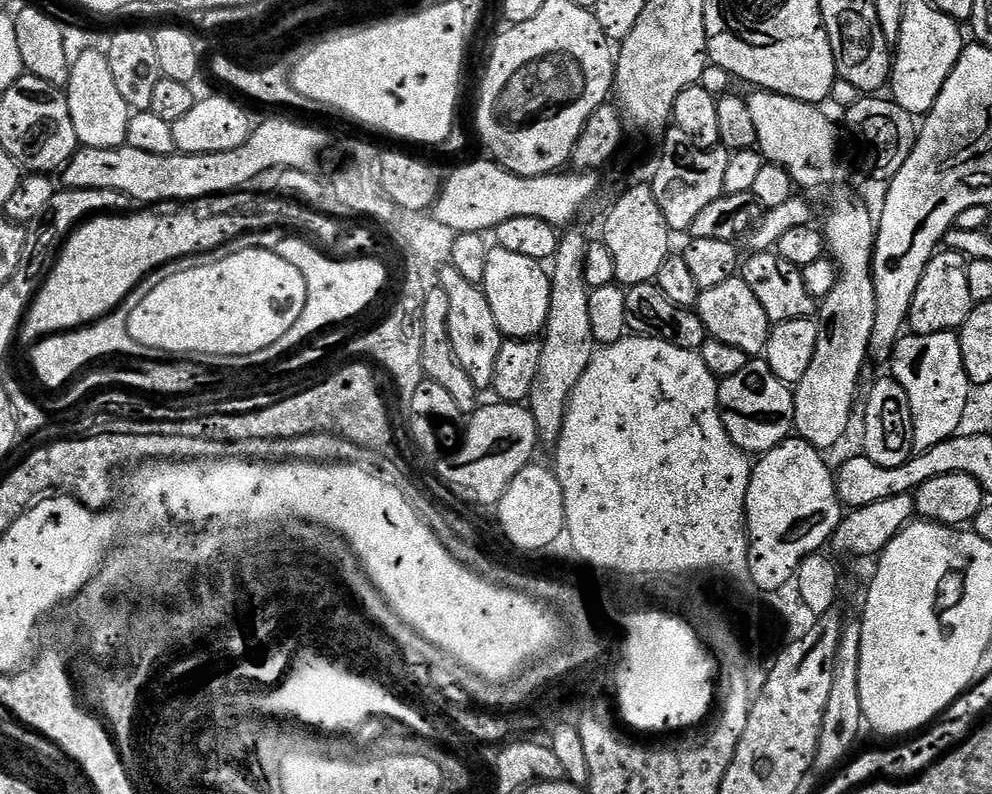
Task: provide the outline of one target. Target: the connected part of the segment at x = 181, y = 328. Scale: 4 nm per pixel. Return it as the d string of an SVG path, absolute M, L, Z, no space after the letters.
M271 247L244 248L241 252L234 253L233 256L224 256L221 260L220 257L213 259L210 266L198 266L194 270L174 274L170 278L166 278L166 282L162 282L162 286L154 286L154 290L150 290L150 294L146 294L146 298L142 298L142 302L138 302L138 306L130 314L128 339L132 341L133 345L142 348L157 348L163 352L175 352L177 354L200 352L201 357L256 358L259 357L262 350L266 350L266 346L274 346L274 342L278 342L278 338L282 338L282 334L286 334L286 330L290 330L290 326L294 326L294 322L298 322L305 306L306 278L302 278L302 274L298 274L298 270L294 270L294 266L290 266L290 262L286 262L286 258L278 258L278 254Z

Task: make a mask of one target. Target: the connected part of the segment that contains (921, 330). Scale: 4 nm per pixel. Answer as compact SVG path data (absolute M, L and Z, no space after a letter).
M940 250L933 256L924 268L918 290L914 290L914 302L908 311L907 327L915 335L956 332L966 322L974 307L974 301L970 298L970 282L966 282L967 269L968 260L957 252Z

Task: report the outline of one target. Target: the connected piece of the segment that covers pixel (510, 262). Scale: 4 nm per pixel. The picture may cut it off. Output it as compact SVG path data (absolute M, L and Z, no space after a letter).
M489 247L482 287L490 302L490 310L494 310L494 322L498 322L498 330L503 336L531 340L543 333L550 314L552 281L549 269L541 261L514 254L510 250Z

